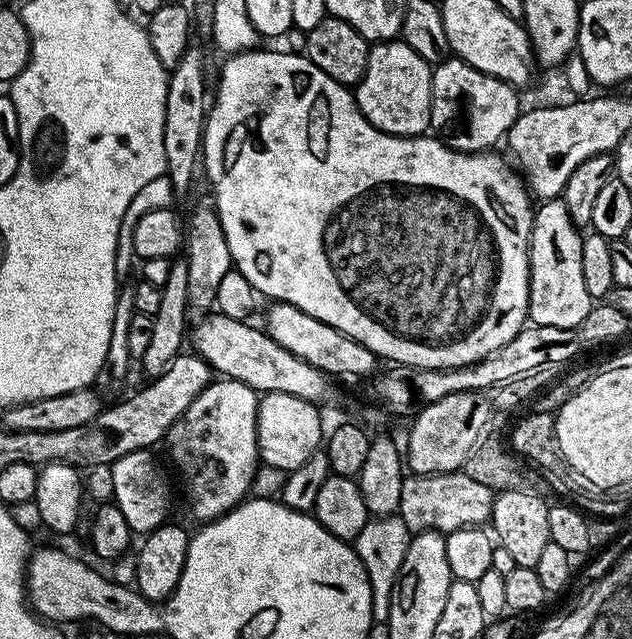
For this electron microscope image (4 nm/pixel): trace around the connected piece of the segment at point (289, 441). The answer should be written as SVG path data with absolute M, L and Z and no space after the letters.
M265 393L260 396L257 404L257 453L260 462L266 467L274 467L275 469L283 469L286 473L299 469L299 465L303 465L303 461L307 461L307 457L311 457L311 453L315 453L323 443L323 431L321 435L321 415L317 412L318 408L312 403L308 403L306 399L300 399L294 395L287 393Z

